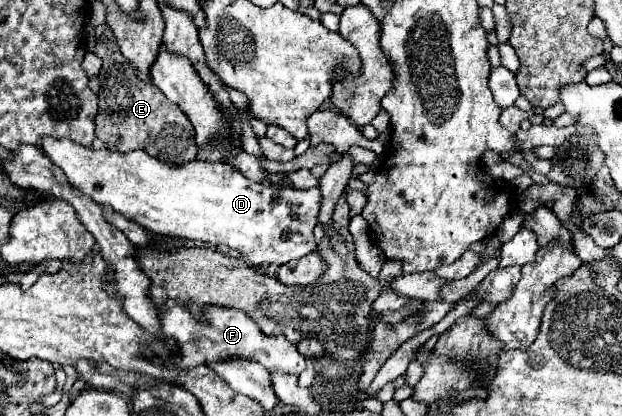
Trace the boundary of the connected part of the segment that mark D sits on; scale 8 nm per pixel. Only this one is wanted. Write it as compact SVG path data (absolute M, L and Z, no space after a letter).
M42 137L40 149L84 195L112 207L152 233L202 241L212 247L226 245L236 249L250 267L262 263L284 265L316 249L312 235L320 209L320 191L316 187L278 189L258 185L226 163L194 159L186 165L170 165L140 149L130 153L96 151L72 139Z

